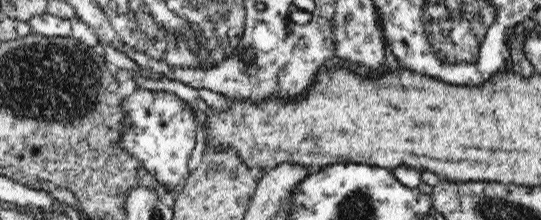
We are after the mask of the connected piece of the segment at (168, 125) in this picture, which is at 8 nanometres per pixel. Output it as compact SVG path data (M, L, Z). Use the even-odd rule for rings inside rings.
M145 89L143 91L134 90L132 95L125 98L125 104L123 104L125 113L129 115L129 120L123 124L123 132L121 132L127 151L139 158L145 168L171 190L179 182L179 178L188 173L187 162L189 162L191 151L195 148L195 142L197 142L195 135L199 130L199 123L195 122L193 115L184 108L182 101L179 97L169 93L157 94L157 92Z

